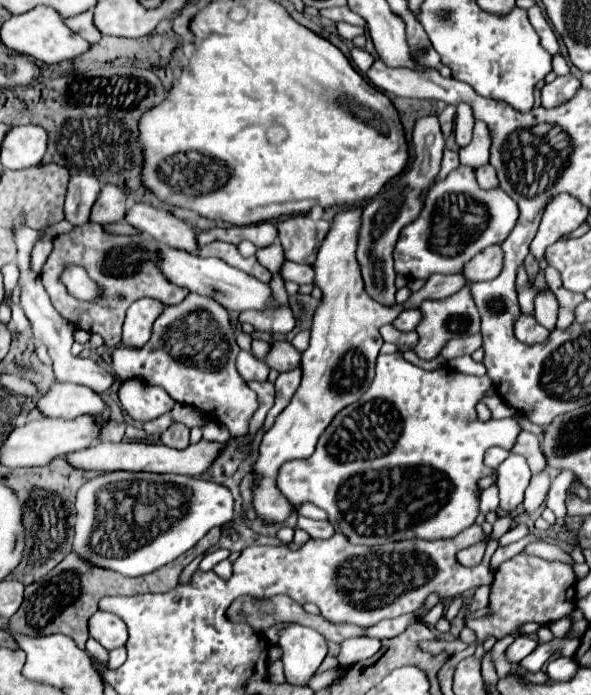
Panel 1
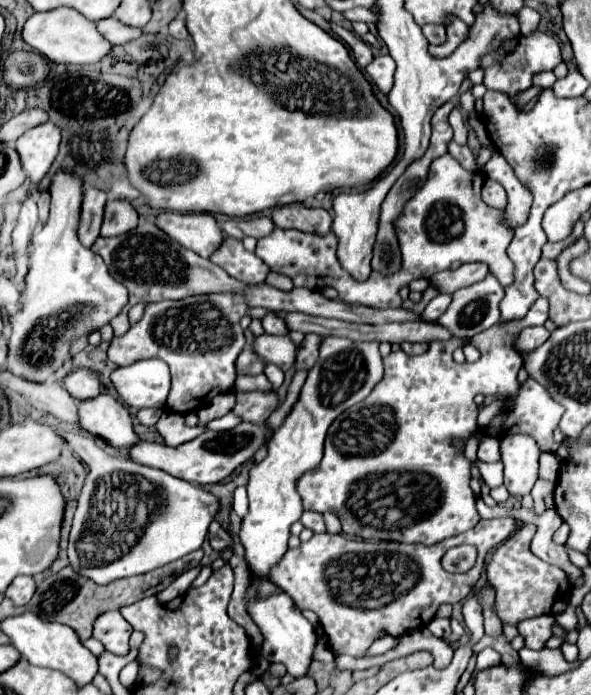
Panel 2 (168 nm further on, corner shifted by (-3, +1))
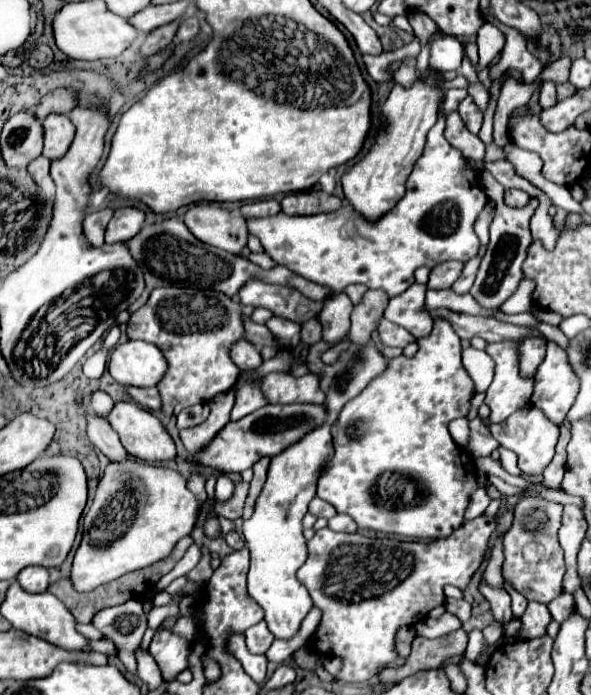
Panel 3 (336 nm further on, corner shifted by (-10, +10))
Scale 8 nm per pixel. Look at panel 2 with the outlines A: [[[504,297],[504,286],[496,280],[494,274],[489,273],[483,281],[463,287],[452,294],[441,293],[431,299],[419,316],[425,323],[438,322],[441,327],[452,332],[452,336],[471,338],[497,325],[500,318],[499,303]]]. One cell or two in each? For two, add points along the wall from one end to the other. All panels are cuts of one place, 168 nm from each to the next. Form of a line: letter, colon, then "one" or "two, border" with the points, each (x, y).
A: two, border (451, 294), (450, 301), (437, 321)

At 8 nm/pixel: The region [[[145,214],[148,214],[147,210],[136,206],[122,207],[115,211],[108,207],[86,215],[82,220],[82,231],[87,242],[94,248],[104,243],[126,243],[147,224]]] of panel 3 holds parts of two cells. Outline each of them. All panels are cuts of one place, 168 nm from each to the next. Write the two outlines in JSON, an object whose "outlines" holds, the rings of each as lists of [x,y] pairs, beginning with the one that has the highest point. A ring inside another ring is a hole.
{"outlines":[[[[136,206],[115,210],[106,229],[104,243],[126,243],[134,238],[148,222],[148,219],[145,220],[145,214],[148,214],[147,210],[142,210]]],[[[108,207],[103,210],[98,210],[98,212],[90,213],[82,220],[84,237],[94,248],[103,246],[104,235],[113,214],[114,210]]]]}

